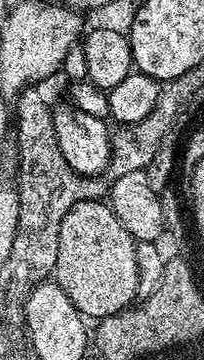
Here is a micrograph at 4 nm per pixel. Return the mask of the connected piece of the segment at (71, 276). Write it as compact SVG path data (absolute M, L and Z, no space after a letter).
M77 200L70 212L62 216L54 281L70 296L74 308L78 308L85 319L99 320L119 314L138 298L140 278L136 248L137 243L130 232L122 228L122 220L114 216L107 201Z

